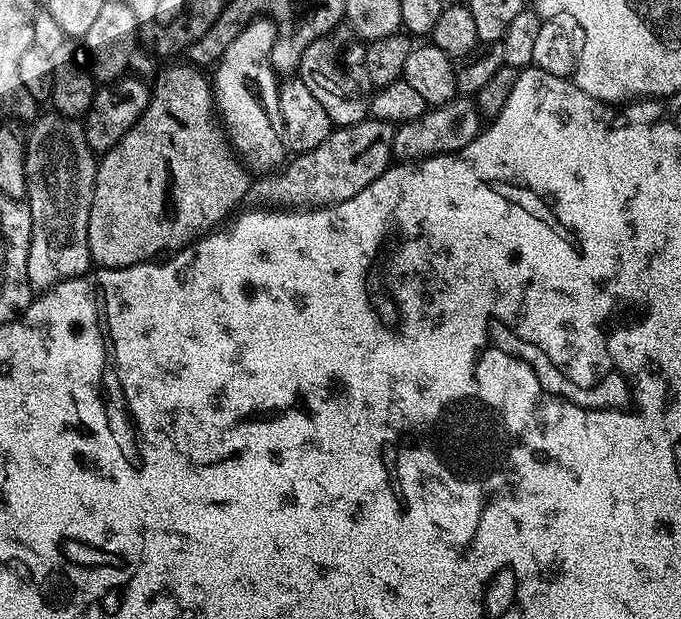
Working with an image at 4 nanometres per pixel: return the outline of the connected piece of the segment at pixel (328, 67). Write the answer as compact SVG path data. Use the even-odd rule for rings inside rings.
M340 26L331 34L317 36L307 43L300 56L298 78L306 82L310 94L322 102L322 110L326 110L333 125L336 128L349 128L369 119L374 87L366 67L366 47L352 29Z

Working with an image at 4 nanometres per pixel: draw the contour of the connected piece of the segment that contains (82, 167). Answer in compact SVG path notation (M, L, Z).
M48 110L48 113L43 116L44 113L31 125L32 133L27 133L22 173L23 187L25 189L28 187L26 203L32 215L32 237L26 270L28 281L36 290L47 290L56 284L61 284L63 280L83 276L93 263L88 245L88 223L90 222L90 206L94 198L98 163L97 153L93 152L86 142L84 126L79 119L61 116L55 110Z

